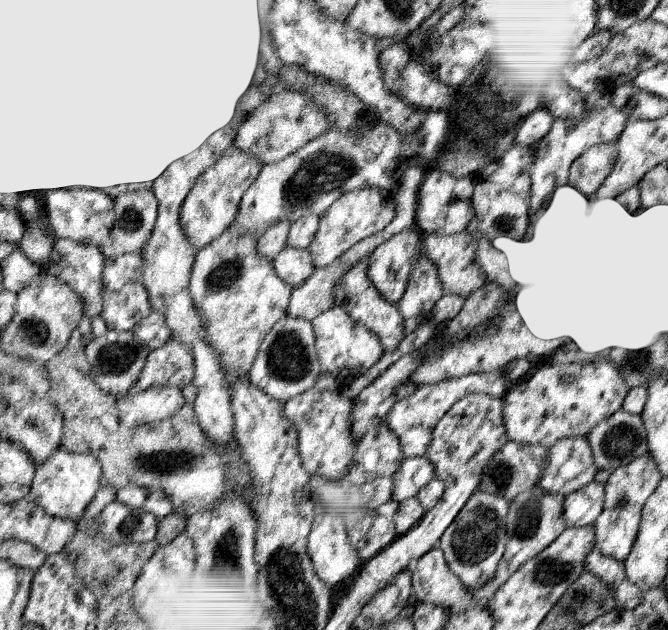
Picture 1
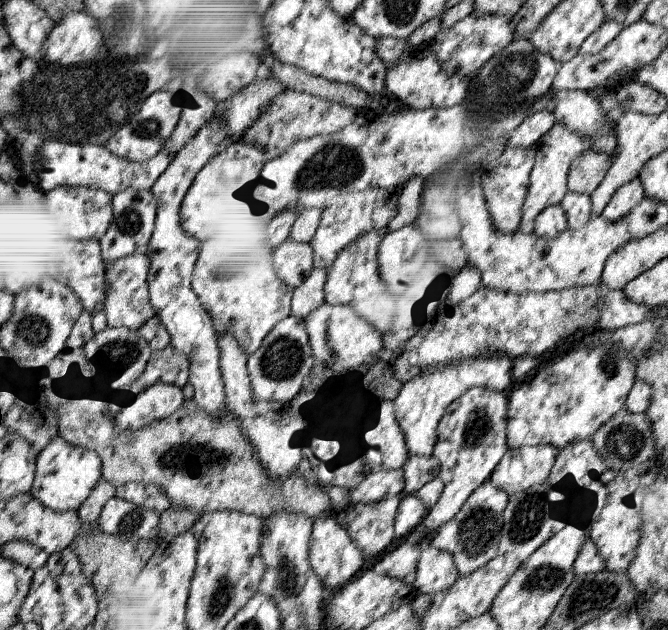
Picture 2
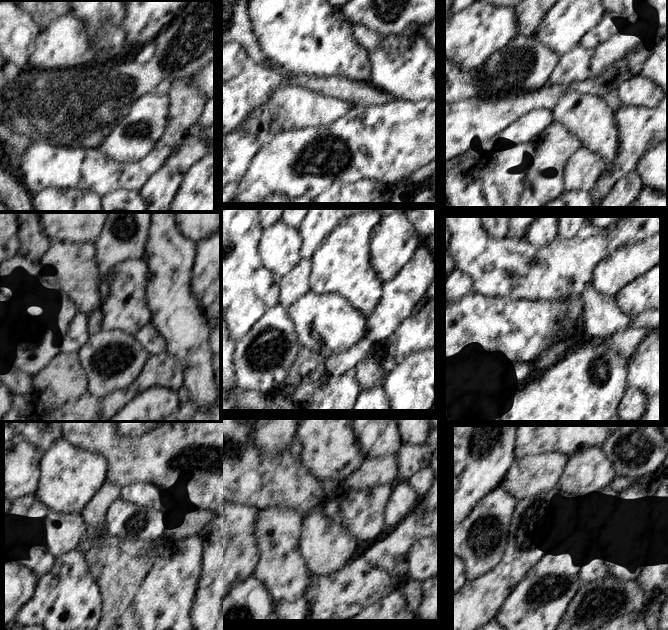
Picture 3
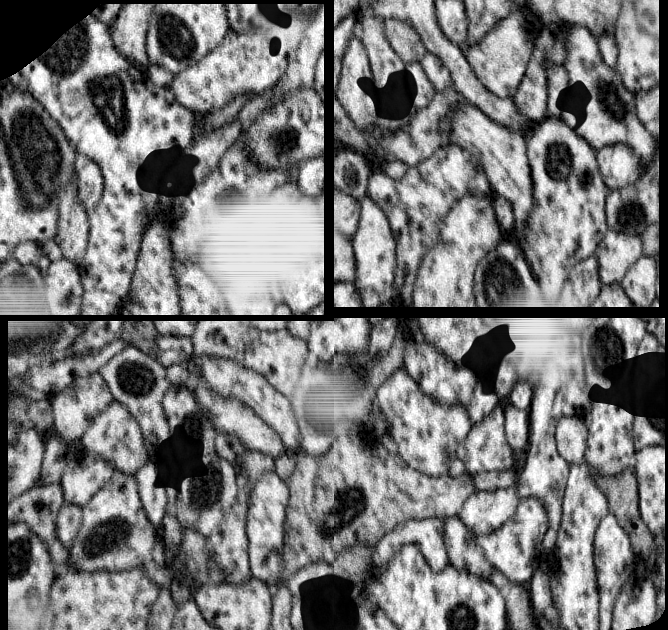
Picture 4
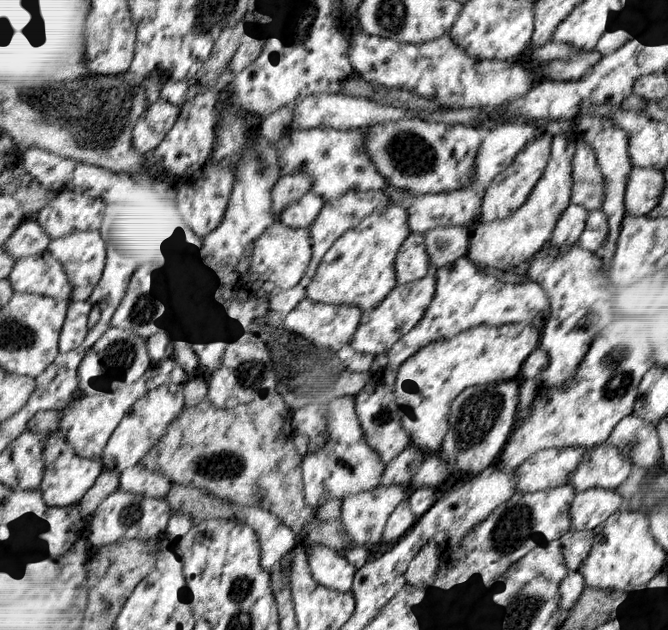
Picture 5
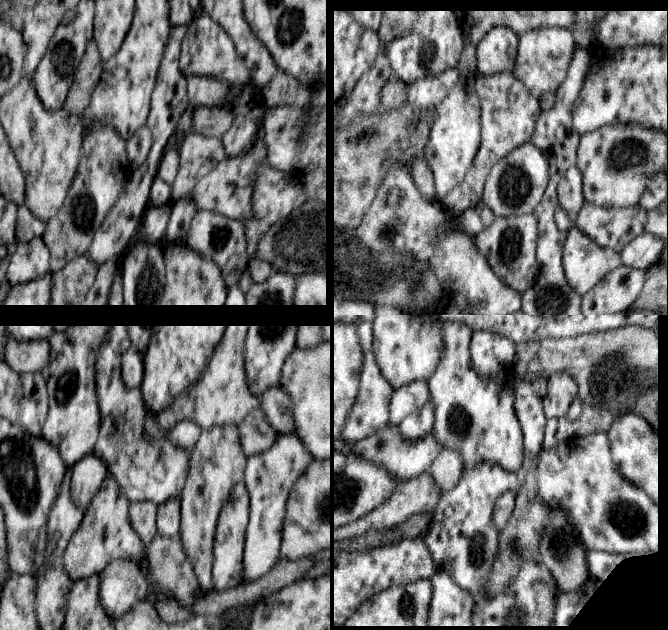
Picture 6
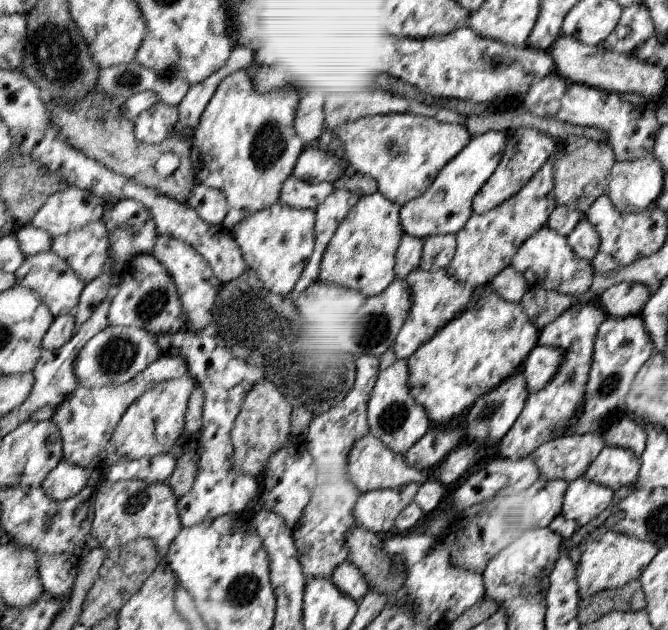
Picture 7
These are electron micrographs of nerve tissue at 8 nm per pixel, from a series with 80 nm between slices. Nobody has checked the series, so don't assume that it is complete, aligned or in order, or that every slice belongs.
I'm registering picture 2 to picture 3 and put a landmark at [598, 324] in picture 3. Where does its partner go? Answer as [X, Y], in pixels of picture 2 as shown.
[608, 316]

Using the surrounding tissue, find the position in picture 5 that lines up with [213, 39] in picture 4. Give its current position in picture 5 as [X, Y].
[423, 36]

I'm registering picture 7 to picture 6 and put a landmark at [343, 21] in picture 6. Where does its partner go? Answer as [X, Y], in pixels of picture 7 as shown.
[191, 583]

